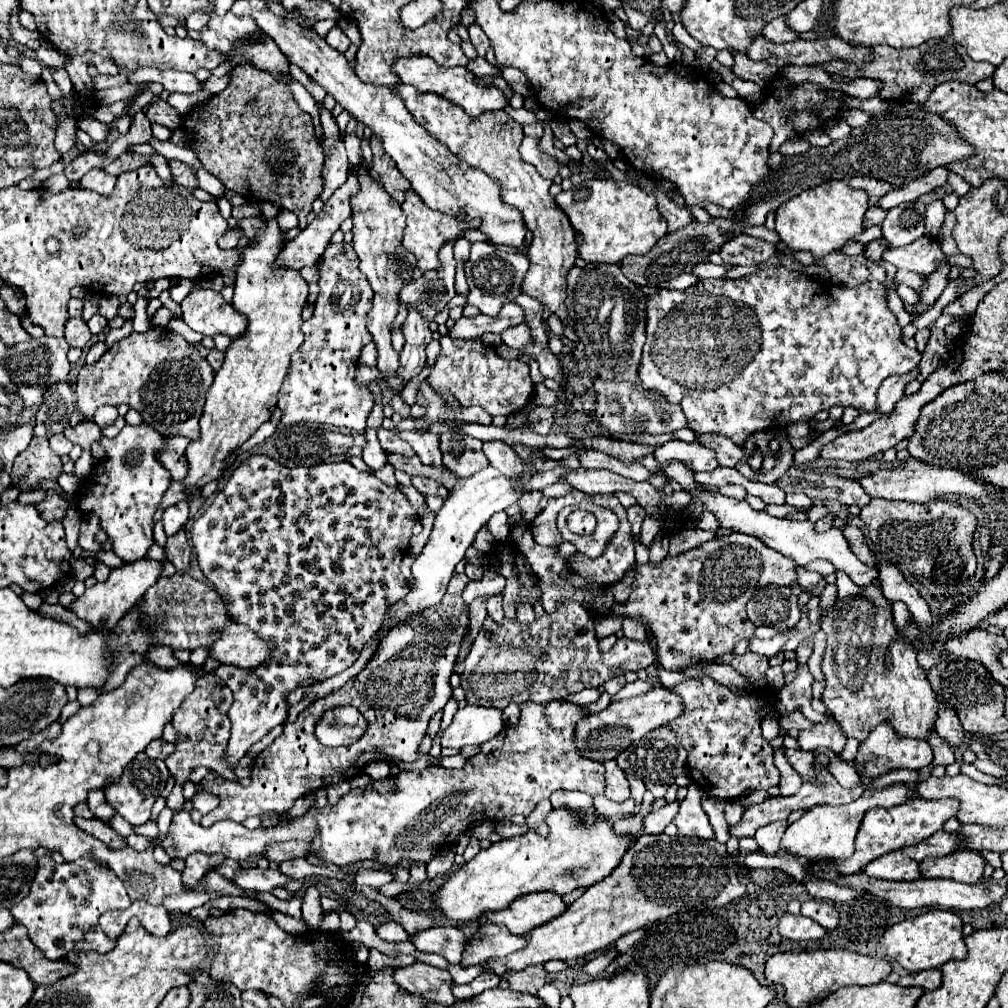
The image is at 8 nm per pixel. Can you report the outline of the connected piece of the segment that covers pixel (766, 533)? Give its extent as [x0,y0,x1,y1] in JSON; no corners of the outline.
[661,460,877,586]

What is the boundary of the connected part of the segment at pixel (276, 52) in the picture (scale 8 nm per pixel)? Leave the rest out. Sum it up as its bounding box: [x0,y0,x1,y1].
[211,38,289,78]

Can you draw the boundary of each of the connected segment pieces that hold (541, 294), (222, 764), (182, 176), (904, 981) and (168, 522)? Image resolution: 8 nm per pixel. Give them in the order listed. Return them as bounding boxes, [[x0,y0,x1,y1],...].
[[393,84,577,328],[165,674,237,810],[169,162,197,188],[899,970,941,990],[161,500,189,536]]

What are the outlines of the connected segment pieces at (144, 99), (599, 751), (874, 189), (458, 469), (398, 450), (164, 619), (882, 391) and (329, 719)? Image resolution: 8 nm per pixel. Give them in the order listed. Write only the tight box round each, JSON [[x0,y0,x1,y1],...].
[[128,91,155,117],[577,684,683,762],[849,176,895,206],[441,432,489,478],[377,428,413,456],[141,572,233,650],[877,370,919,414],[317,706,365,746]]

